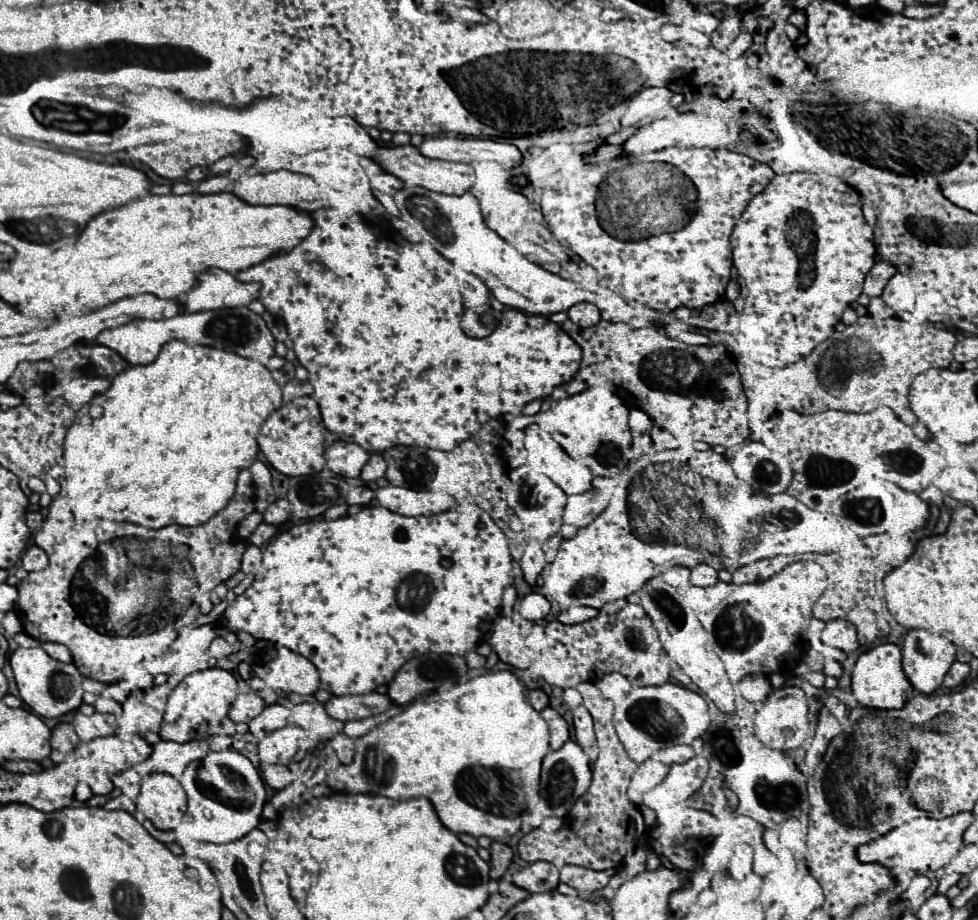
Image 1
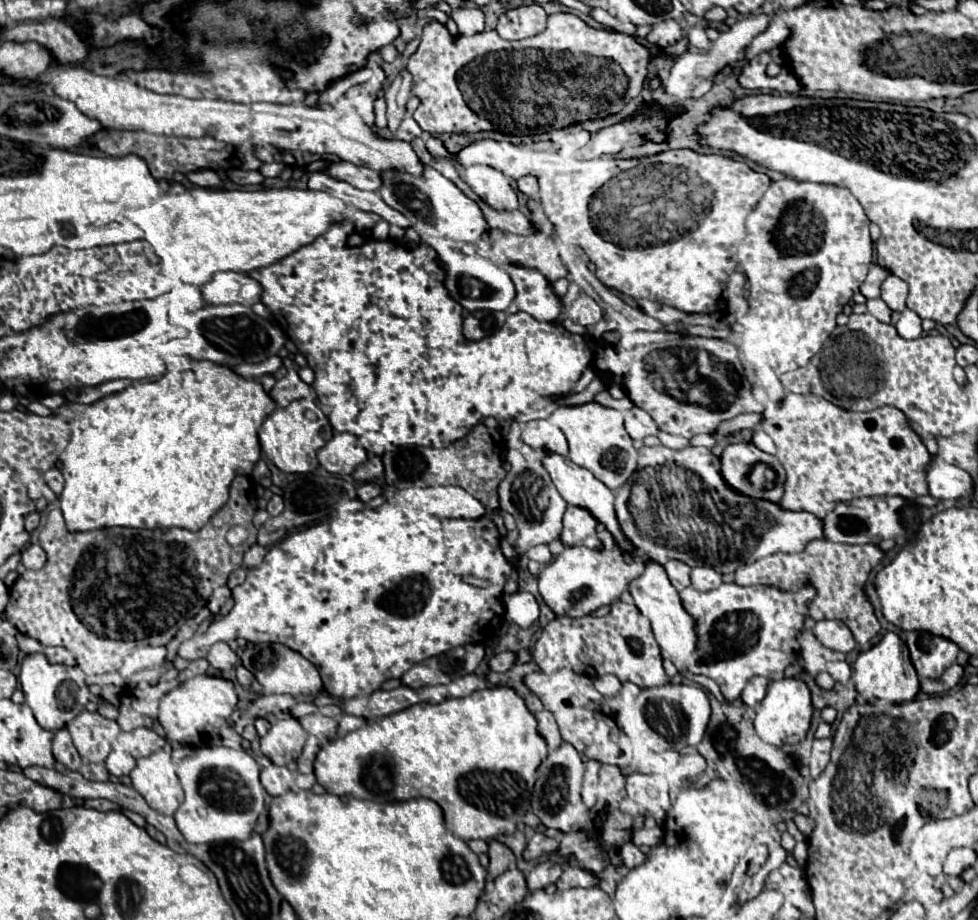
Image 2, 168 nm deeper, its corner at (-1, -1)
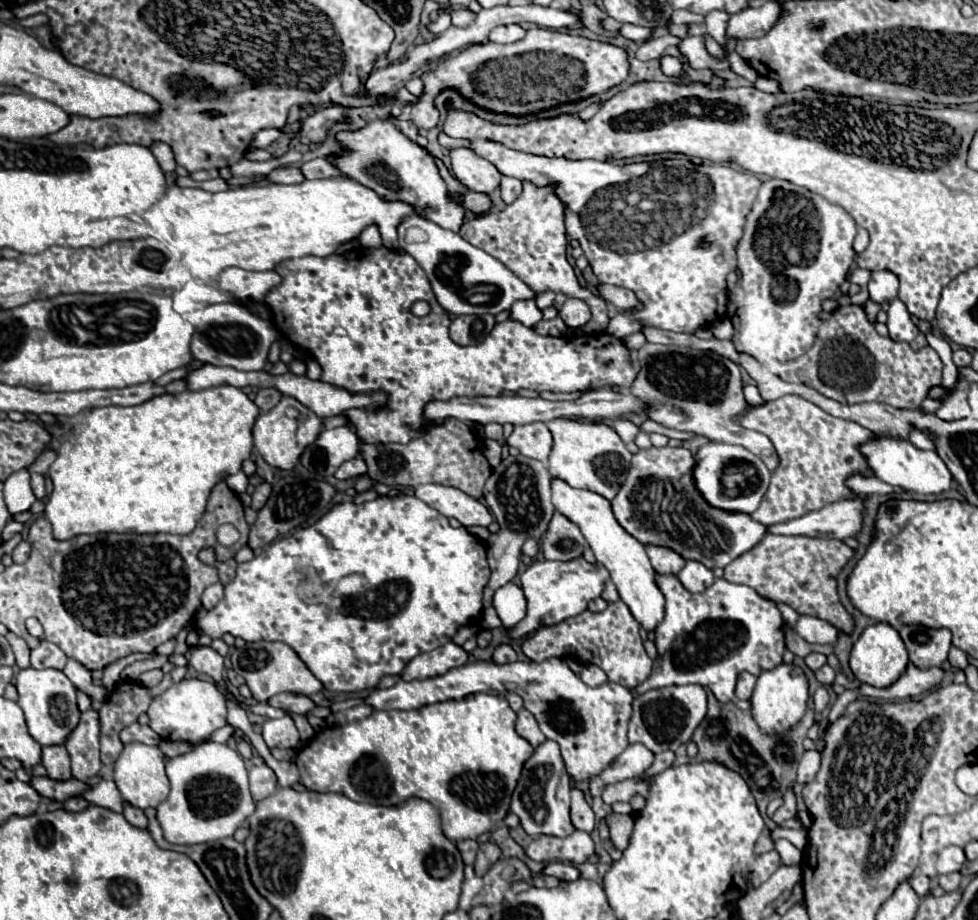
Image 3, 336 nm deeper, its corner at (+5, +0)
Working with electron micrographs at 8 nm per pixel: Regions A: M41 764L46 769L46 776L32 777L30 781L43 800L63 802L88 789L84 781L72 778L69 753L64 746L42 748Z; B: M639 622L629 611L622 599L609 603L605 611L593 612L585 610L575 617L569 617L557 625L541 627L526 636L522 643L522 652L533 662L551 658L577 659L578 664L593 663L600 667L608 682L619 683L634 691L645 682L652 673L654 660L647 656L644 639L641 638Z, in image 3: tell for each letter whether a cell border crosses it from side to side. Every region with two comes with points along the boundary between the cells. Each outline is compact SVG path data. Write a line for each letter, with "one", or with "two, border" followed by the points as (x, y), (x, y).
A: two, border (45, 776), (55, 780), (72, 778)
B: one

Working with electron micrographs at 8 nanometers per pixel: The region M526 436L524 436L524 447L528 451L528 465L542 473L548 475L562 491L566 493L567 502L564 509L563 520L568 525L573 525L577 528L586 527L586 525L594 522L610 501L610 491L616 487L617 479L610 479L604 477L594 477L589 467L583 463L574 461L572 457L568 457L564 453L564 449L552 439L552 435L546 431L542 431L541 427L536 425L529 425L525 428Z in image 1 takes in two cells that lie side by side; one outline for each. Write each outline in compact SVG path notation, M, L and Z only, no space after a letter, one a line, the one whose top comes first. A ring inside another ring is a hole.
M529 425L525 428L524 447L528 451L528 465L548 475L566 496L592 491L594 475L589 467L574 461L564 449L552 439L552 435L541 427Z
M594 477L592 491L567 496L563 520L577 528L594 522L610 501L610 491L616 487L617 479Z

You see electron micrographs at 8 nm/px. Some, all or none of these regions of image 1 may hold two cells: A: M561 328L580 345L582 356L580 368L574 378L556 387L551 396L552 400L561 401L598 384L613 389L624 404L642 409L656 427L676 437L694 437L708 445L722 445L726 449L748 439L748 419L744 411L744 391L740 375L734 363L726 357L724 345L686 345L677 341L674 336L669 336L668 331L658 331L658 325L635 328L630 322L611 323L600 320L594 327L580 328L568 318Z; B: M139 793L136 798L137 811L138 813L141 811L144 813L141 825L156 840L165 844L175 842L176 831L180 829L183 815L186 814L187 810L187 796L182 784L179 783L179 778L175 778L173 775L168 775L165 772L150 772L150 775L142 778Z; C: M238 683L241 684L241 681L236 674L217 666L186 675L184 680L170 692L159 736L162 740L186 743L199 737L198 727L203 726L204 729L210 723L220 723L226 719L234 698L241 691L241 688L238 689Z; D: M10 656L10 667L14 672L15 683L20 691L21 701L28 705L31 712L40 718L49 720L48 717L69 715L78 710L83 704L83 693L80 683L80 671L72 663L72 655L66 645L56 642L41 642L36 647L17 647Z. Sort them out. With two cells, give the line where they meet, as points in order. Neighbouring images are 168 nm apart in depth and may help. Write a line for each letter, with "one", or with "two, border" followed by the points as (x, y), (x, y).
A: one
B: two, border (143, 819), (147, 818), (159, 828), (175, 831)
C: one
D: two, border (40, 643), (51, 656), (61, 662), (69, 663)

